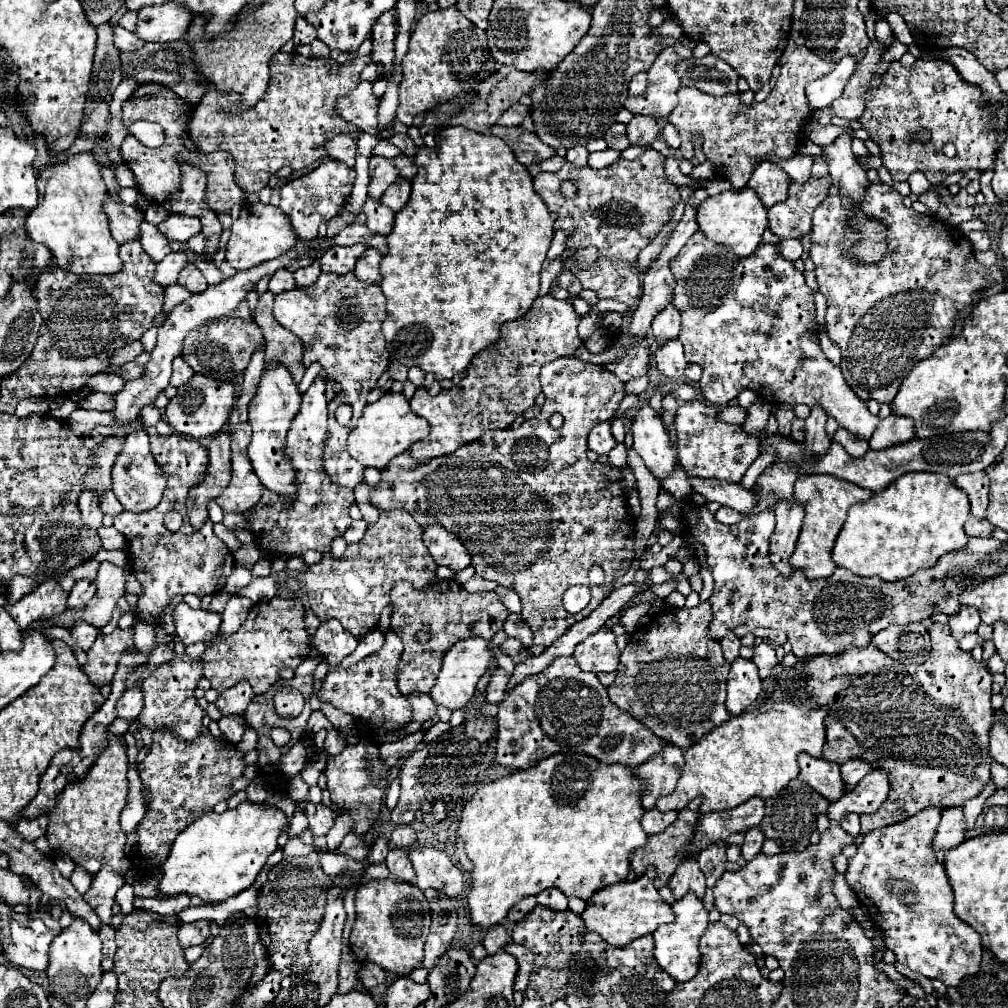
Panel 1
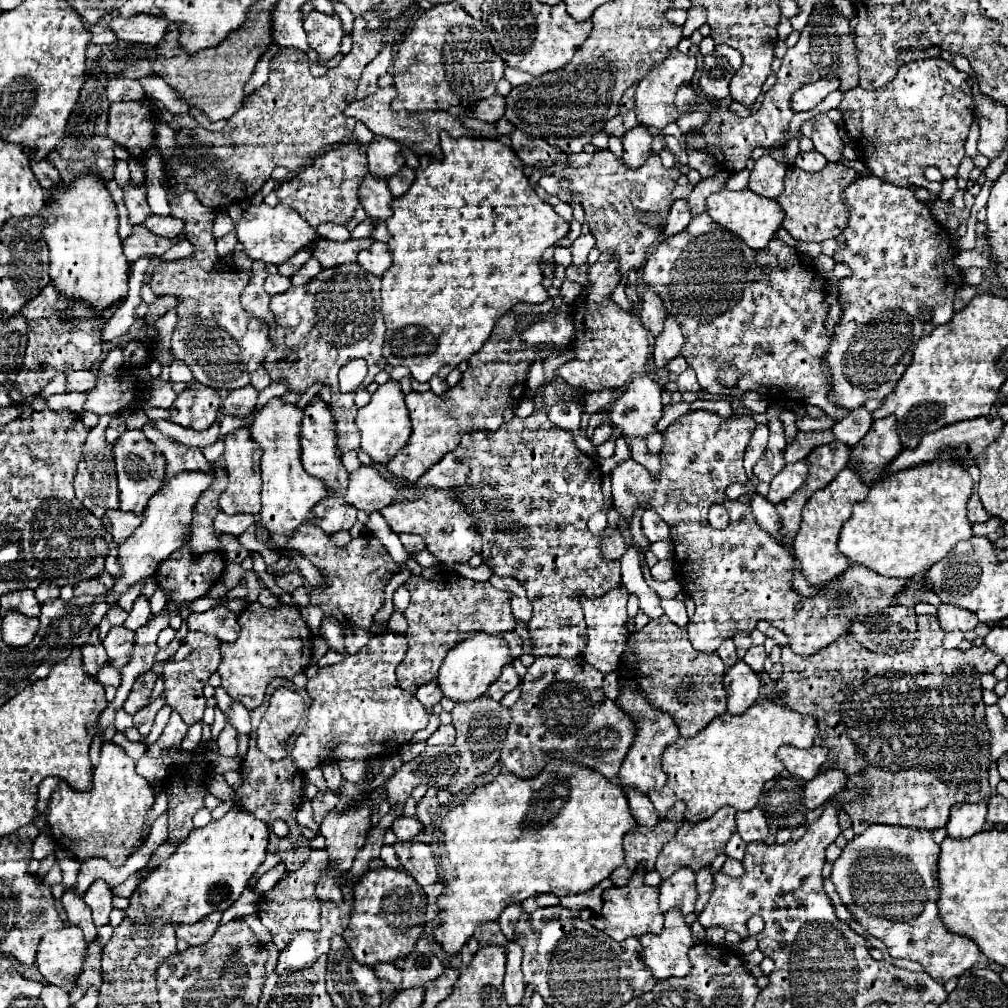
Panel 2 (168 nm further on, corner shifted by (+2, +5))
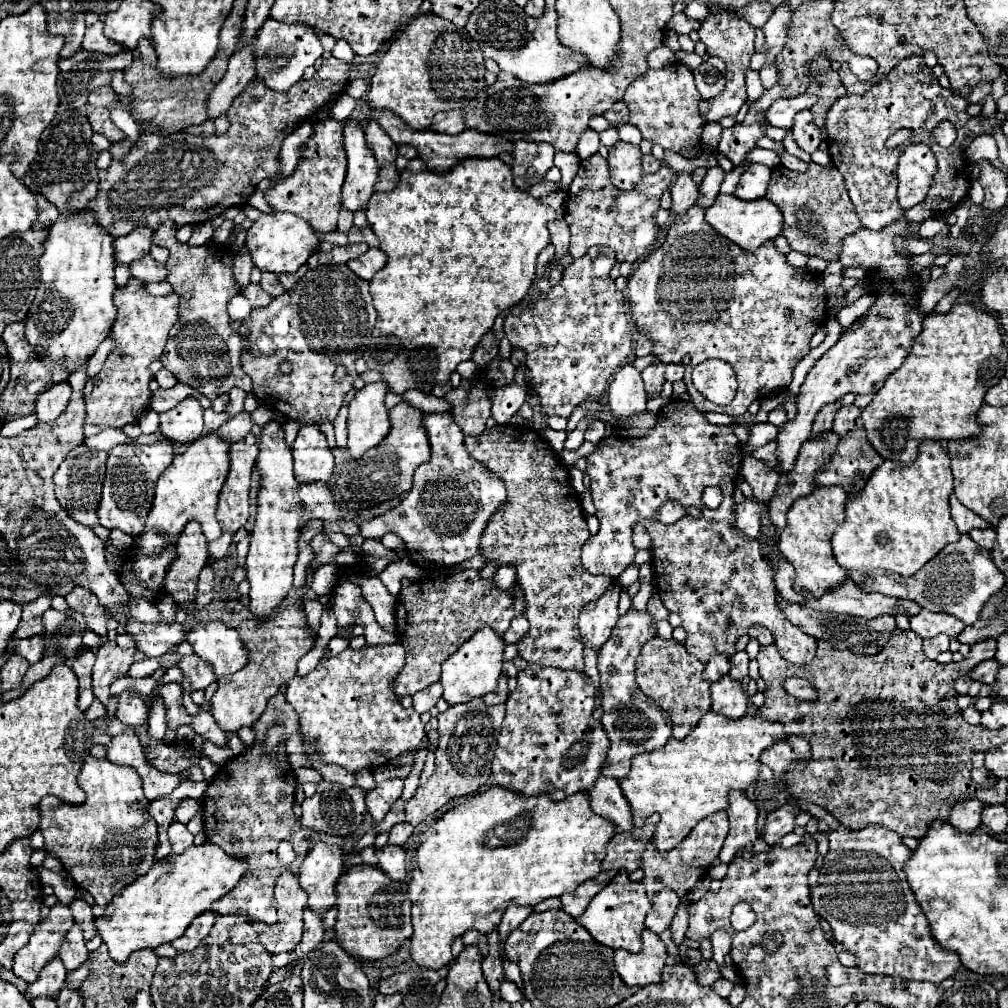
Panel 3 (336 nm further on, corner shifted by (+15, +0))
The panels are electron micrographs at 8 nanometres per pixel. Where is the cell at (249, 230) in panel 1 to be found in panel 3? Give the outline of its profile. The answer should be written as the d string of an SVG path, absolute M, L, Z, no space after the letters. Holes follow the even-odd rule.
M276 212L276 214L262 214L248 230L246 234L246 246L252 254L252 260L256 268L262 272L296 272L302 264L308 262L310 254L320 248L318 234L308 226L308 222L300 216L292 216L288 212Z

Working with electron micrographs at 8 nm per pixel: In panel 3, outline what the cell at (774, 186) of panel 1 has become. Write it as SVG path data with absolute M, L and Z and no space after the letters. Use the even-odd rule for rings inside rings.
M760 164L748 166L740 176L734 196L742 198L742 200L758 200L760 196L766 194L768 178L770 178L768 166L760 166Z

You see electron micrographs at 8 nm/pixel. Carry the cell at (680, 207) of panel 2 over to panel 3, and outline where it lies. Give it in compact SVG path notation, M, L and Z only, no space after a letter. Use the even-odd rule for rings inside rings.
M682 172L682 174L678 174L670 194L672 194L672 202L674 202L670 214L680 216L680 214L684 214L684 210L688 210L698 200L698 184L692 180L692 174Z

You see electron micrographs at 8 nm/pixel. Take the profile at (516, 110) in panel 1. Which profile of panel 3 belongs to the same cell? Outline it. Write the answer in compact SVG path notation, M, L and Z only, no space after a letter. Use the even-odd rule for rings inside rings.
M448 110L448 112L440 112L436 114L436 118L430 124L430 130L434 132L442 132L442 134L460 134L466 126L464 126L464 114L462 110Z

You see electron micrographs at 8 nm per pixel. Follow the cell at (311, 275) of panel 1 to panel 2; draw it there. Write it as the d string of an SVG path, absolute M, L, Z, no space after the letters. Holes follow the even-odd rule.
M311 257L311 259L309 259L293 277L291 277L291 281L293 281L293 285L305 285L305 283L309 283L319 271L321 271L319 261Z

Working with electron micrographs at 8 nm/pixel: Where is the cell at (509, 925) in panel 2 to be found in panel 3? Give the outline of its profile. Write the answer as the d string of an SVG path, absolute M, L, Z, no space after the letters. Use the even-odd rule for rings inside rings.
M492 932L488 936L488 954L486 958L482 960L482 972L484 972L484 978L492 990L492 994L498 994L498 986L500 986L500 980L504 976L502 972L502 958L500 958L500 938L498 938L498 932Z

